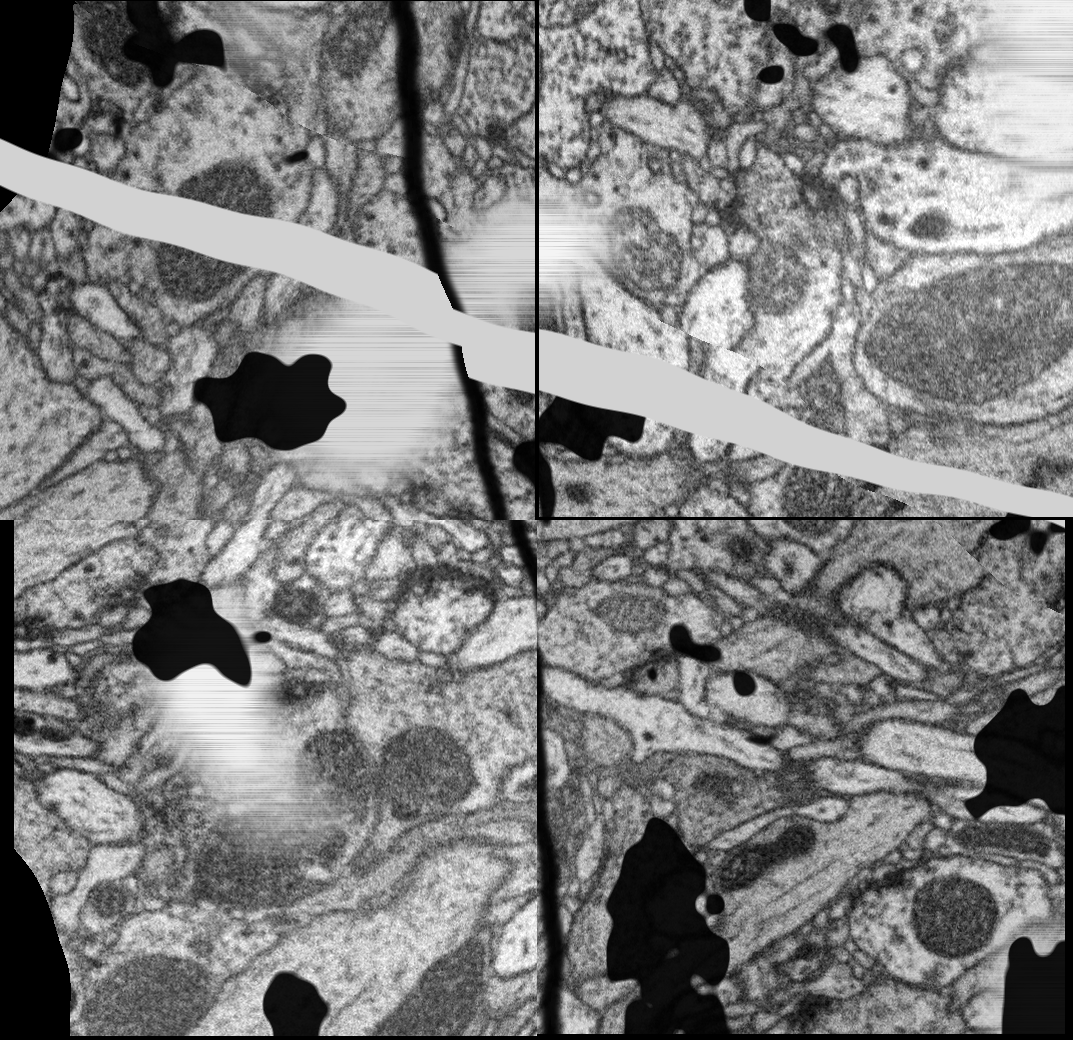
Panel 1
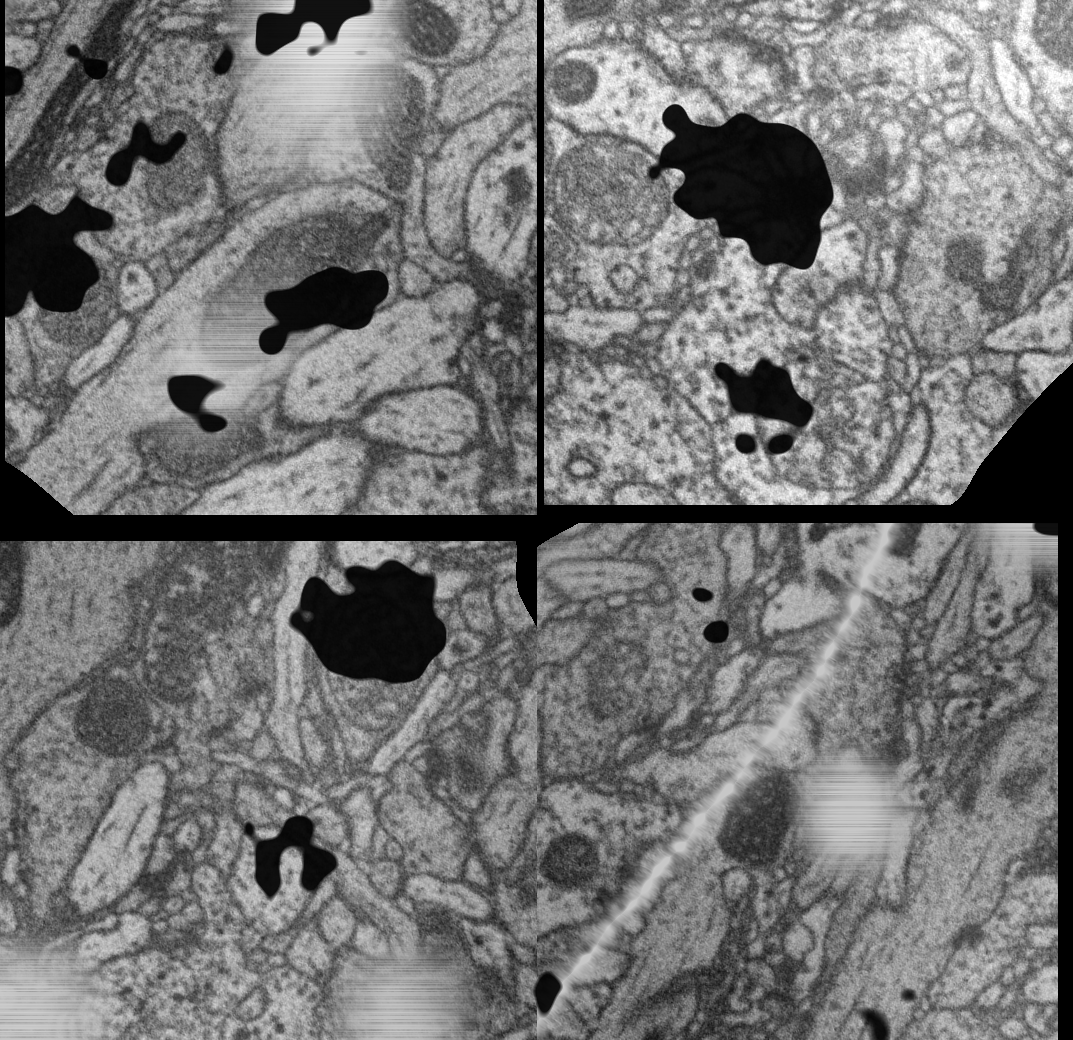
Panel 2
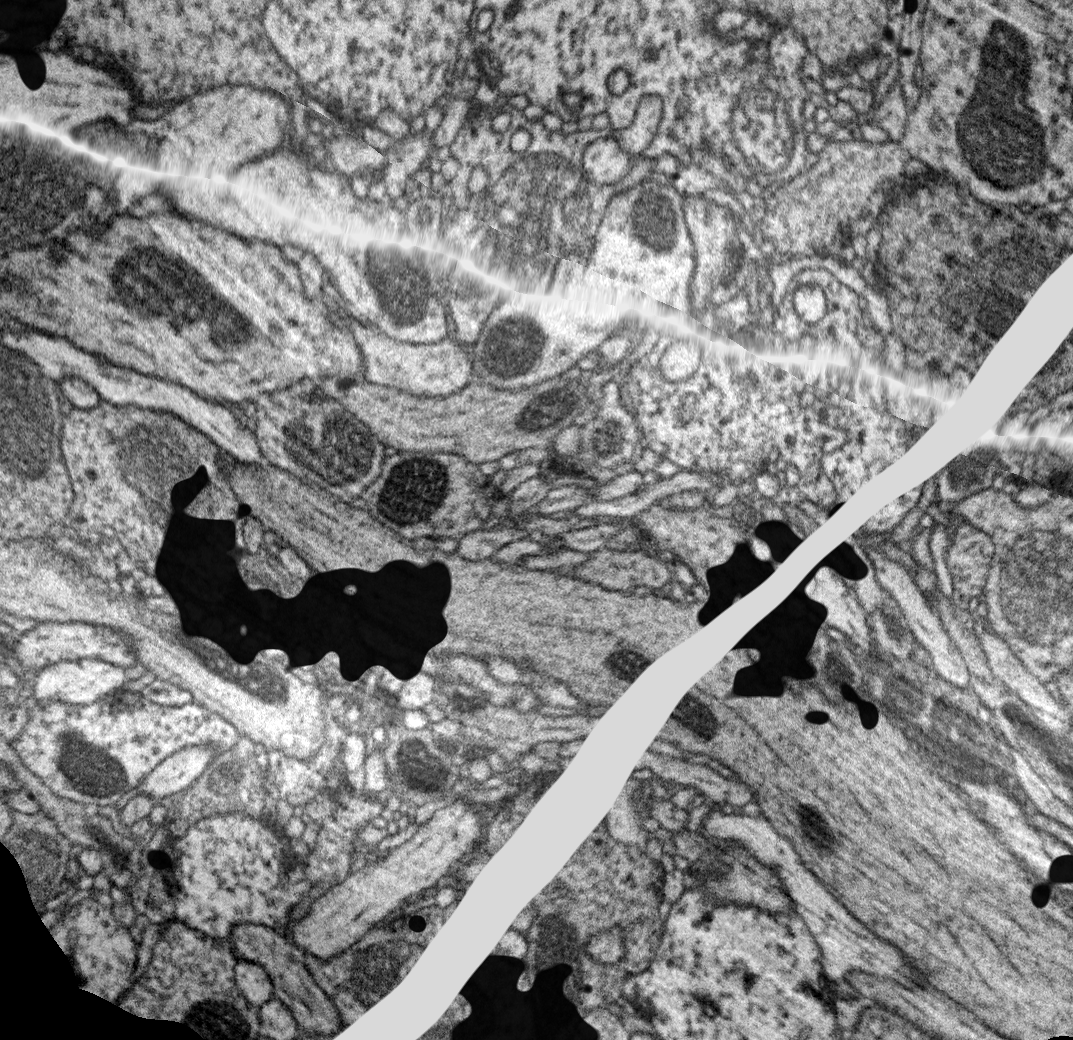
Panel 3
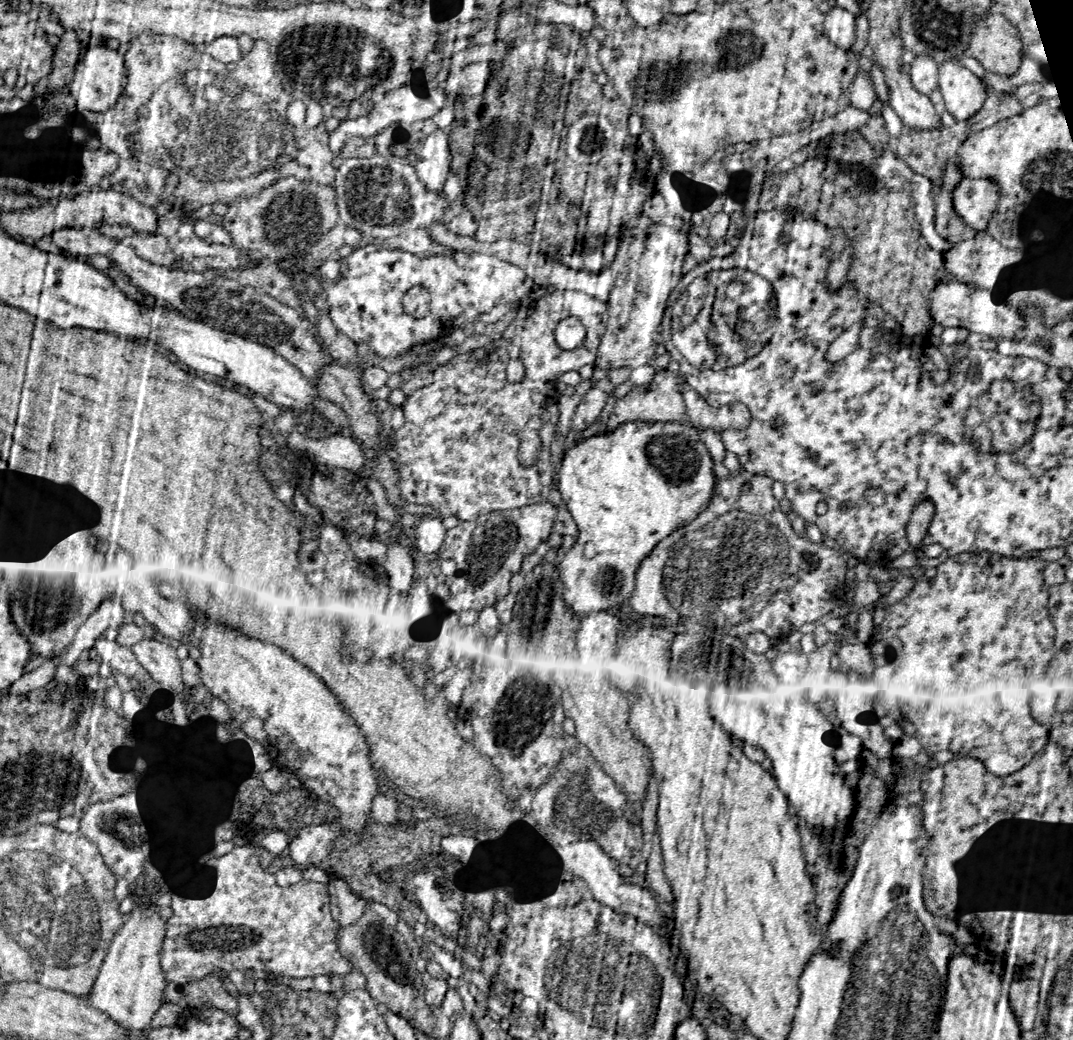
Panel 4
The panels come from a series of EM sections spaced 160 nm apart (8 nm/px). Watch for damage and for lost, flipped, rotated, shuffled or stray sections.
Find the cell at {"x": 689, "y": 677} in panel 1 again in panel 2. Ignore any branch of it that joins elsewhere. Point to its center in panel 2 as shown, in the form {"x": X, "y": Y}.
{"x": 890, "y": 890}

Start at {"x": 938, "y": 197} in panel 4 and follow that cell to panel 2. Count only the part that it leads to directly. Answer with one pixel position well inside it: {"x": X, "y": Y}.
{"x": 1002, "y": 364}

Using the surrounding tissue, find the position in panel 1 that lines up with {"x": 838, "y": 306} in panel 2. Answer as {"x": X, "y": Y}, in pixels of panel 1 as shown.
{"x": 501, "y": 59}

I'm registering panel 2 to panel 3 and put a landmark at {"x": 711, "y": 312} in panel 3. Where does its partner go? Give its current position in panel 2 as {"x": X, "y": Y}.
{"x": 707, "y": 33}

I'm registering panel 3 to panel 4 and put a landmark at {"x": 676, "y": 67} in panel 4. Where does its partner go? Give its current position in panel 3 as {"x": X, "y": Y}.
{"x": 1004, "y": 122}

